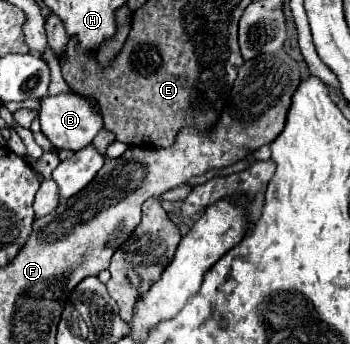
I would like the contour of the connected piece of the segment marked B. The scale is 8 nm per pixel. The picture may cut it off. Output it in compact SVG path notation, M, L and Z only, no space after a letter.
M64 92L64 94L42 98L38 116L40 116L42 132L52 142L52 146L58 150L70 148L74 152L84 148L86 144L90 144L96 138L96 134L102 130L102 124L104 124L102 112L94 106L94 102L88 96L80 96L74 92Z

